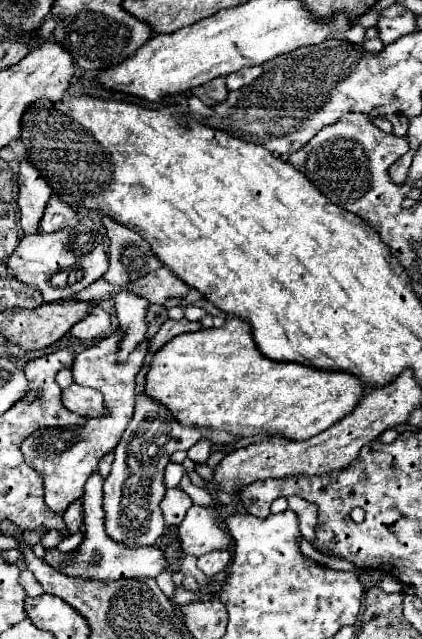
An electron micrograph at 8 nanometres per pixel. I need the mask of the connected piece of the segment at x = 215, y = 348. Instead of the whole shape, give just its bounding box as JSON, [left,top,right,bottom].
[145,317,365,441]

